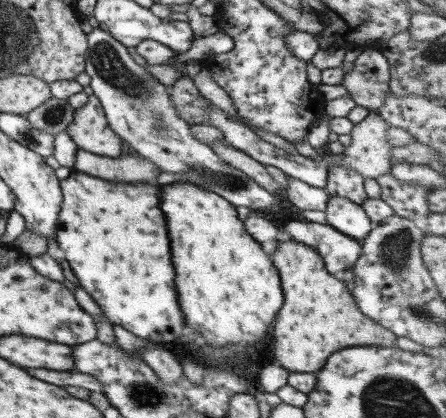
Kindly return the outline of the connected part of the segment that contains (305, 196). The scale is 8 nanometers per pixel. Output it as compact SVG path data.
M287 176L287 184L282 196L300 211L323 211L329 198L324 189L308 186L305 182L291 176Z

